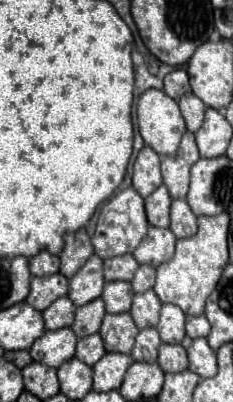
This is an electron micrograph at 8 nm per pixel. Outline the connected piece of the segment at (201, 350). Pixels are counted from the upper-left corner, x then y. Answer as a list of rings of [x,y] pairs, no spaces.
[[[195,338],[193,344],[187,348],[189,356],[189,370],[201,378],[209,378],[217,374],[217,360],[215,352],[209,348],[205,338]]]

